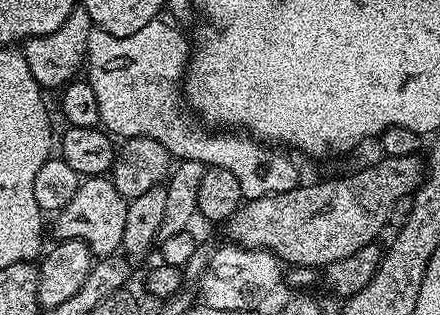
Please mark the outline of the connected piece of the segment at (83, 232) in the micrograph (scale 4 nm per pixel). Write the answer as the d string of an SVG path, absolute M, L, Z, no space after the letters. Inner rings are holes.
M101 175L99 177L85 177L79 182L77 193L74 195L70 203L67 203L63 210L55 214L54 220L51 222L50 233L52 229L53 238L56 241L69 241L70 239L78 239L82 243L86 243L88 248L96 255L112 255L117 252L124 244L124 232L126 231L126 211L128 210L128 201L120 194L112 179Z

